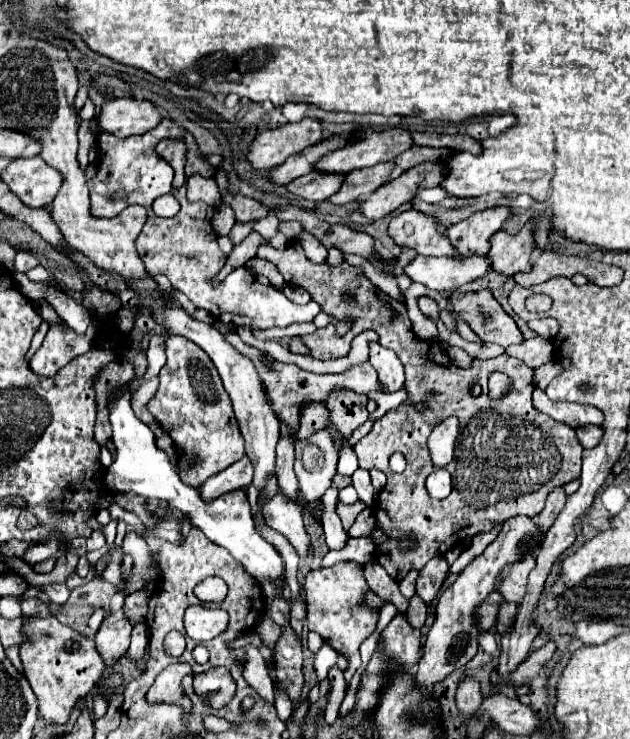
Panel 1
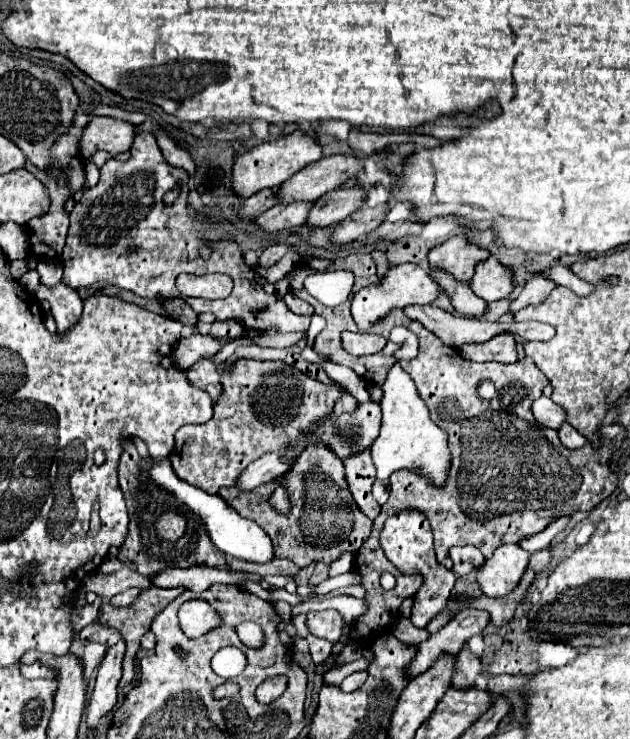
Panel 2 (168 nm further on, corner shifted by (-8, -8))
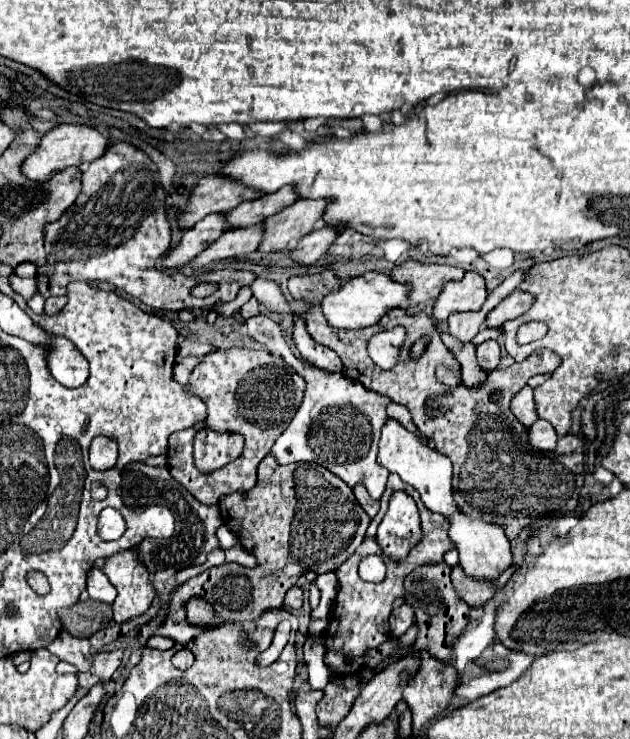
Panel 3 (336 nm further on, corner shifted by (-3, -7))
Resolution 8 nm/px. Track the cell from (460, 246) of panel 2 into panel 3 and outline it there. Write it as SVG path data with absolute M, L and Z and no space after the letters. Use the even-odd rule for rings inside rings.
M411 258L391 270L391 278L413 284L409 304L425 304L429 298L439 296L447 282L459 280L463 274L465 270L449 264L423 264Z

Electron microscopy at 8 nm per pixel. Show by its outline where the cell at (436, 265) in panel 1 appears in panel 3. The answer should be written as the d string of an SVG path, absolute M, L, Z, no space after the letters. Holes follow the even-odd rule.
M367 272L367 274L361 274L361 276L353 278L353 280L349 280L339 292L327 294L321 300L321 306L323 306L325 318L327 318L327 322L331 326L359 330L359 328L379 324L383 314L387 314L393 308L399 308L399 306L407 304L409 296L411 296L411 290L413 290L411 284L401 284L401 282L393 280L389 274Z

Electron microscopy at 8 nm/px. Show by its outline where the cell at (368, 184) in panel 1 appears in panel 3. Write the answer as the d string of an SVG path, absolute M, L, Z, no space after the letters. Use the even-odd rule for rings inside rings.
M297 200L283 212L265 220L265 236L259 244L259 250L273 252L295 246L303 236L315 230L327 208L327 200Z

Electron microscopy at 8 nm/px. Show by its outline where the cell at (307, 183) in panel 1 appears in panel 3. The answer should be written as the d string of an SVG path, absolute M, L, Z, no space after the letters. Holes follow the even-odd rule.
M263 222L247 228L231 228L219 240L215 240L207 250L203 250L197 258L193 258L189 266L201 268L225 258L243 258L249 252L255 252L259 248L263 240L263 232L265 232Z

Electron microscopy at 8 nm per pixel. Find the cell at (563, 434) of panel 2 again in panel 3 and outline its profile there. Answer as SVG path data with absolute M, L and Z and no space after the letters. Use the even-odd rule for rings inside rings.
M539 420L529 428L529 444L537 450L553 450L557 446L559 434L547 420Z

